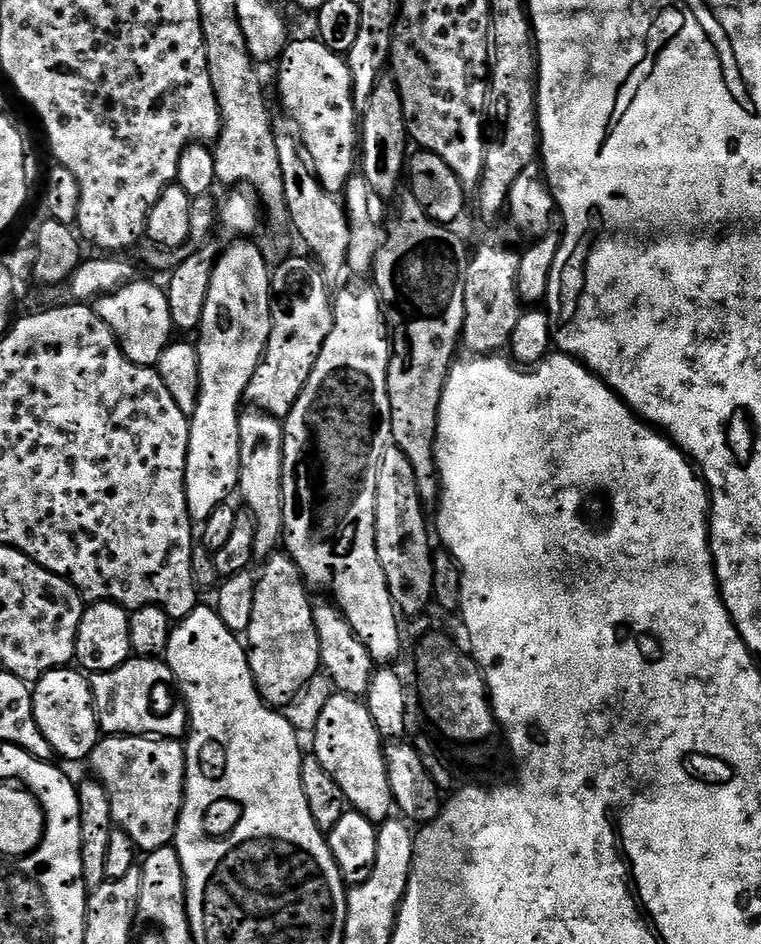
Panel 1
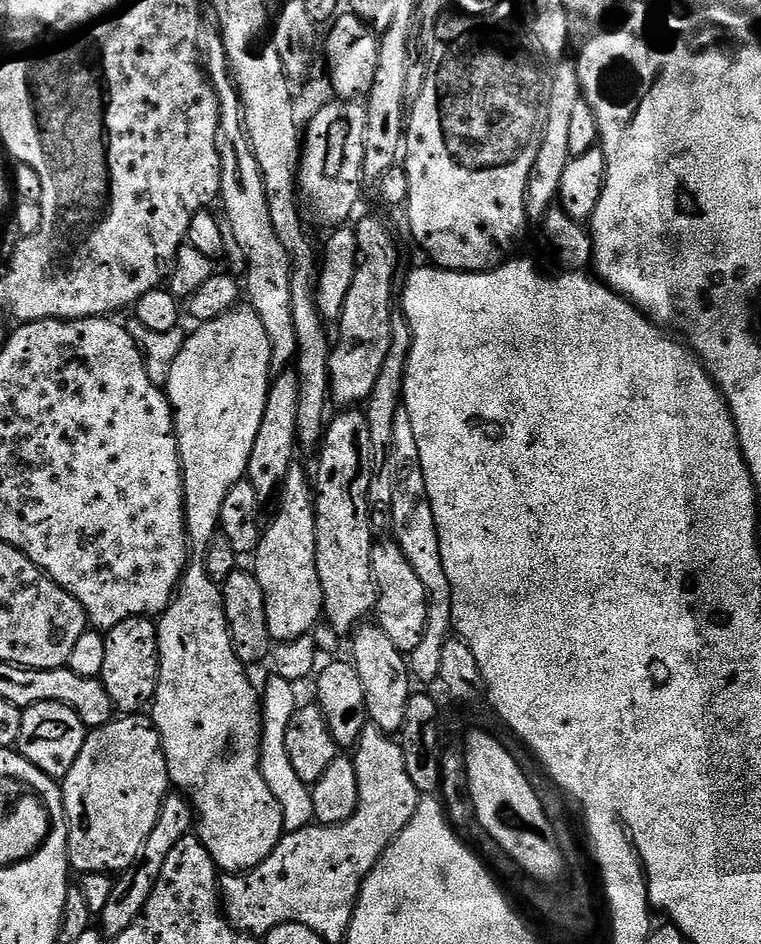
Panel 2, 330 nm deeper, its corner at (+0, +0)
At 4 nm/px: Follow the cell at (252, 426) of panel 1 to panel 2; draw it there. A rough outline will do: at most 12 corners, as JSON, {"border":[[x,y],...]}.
{"border":[[219,35],[219,199],[279,374],[296,354],[292,263],[270,222]]}

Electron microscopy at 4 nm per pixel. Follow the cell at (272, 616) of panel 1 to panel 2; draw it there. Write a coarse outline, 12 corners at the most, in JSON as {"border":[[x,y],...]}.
{"border":[[300,466],[279,489],[254,571],[273,641],[324,614],[314,484]]}

